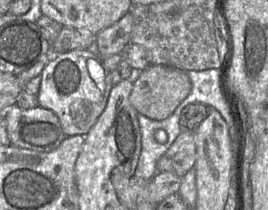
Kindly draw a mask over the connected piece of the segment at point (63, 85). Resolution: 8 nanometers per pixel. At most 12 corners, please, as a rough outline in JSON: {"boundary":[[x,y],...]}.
{"boundary":[[87,49],[53,54],[39,106],[66,137],[85,136],[114,85]]}

